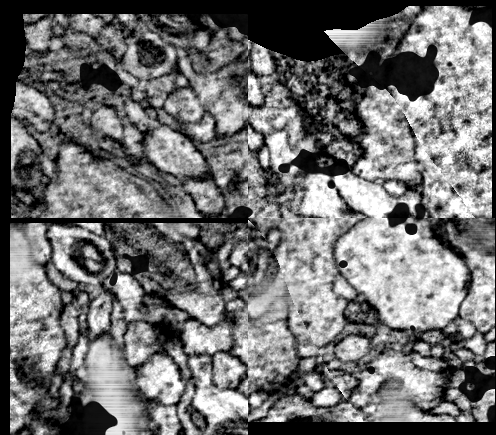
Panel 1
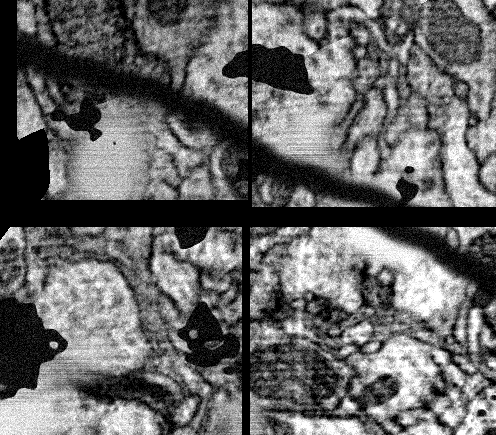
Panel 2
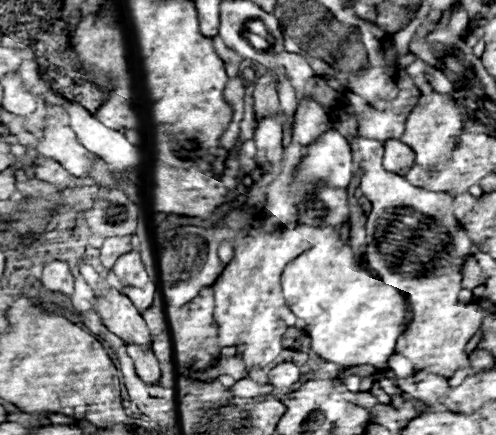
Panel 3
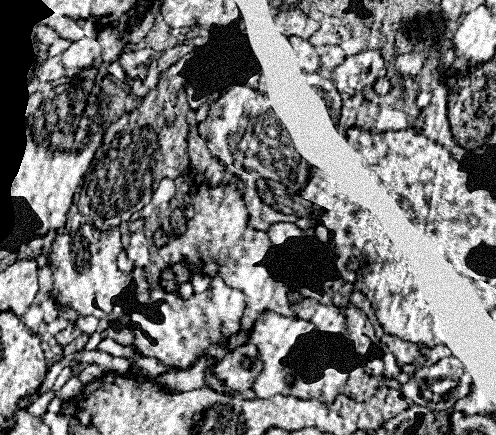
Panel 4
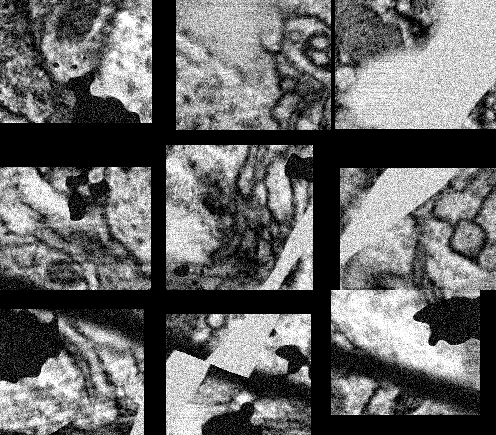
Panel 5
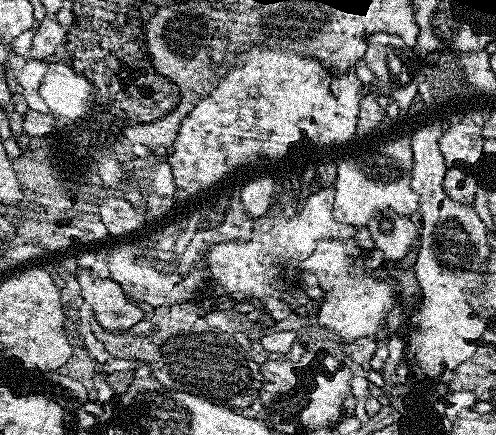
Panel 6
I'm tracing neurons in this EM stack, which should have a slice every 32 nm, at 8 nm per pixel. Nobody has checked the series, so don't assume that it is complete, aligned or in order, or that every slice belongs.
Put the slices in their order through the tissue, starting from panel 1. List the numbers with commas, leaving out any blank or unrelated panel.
1, 3, 5, 2, 4, 6

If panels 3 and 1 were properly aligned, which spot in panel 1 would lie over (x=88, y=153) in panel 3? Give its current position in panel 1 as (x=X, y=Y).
(x=350, y=209)

